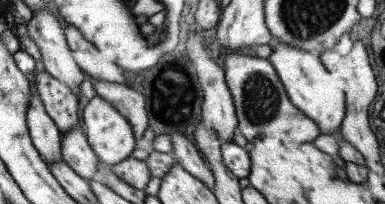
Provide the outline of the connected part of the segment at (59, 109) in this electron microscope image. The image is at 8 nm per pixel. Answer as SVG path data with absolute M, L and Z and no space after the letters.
M40 68L35 71L35 80L38 97L61 132L78 127L79 102L68 87Z

